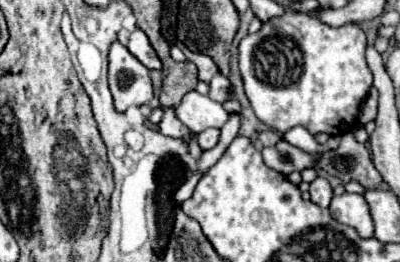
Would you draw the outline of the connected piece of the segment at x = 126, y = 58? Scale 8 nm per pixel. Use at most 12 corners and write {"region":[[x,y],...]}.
{"region":[[121,42],[109,50],[117,112],[153,98],[149,70]]}

